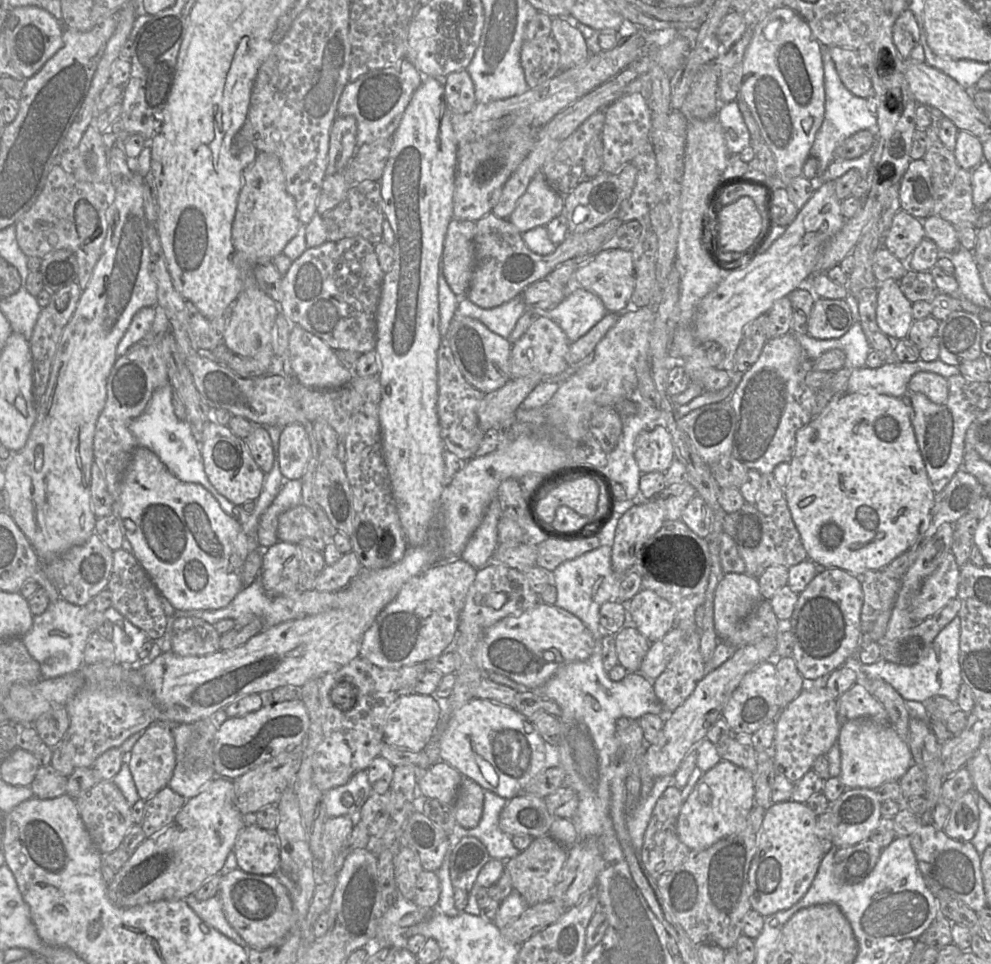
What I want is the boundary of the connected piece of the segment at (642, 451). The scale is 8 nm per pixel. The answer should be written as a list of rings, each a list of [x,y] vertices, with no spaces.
[[[662,425],[640,433],[636,437],[633,454],[641,473],[665,473],[674,460],[670,433]]]

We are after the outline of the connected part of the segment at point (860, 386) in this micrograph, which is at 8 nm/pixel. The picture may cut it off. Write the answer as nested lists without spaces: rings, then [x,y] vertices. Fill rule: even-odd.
[[[940,359],[925,362],[885,362],[878,368],[853,369],[848,380],[847,393],[876,391],[894,397],[905,397],[908,383],[917,372],[933,372],[945,378],[960,374],[957,366],[948,365]]]

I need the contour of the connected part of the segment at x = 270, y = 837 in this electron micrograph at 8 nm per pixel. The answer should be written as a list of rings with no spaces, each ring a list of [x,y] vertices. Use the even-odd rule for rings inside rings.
[[[254,822],[246,823],[241,829],[233,851],[238,868],[250,874],[274,875],[280,862],[280,845],[275,832]]]

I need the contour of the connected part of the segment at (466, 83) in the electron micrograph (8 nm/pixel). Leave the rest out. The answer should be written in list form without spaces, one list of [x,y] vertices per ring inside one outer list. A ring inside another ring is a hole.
[[[466,70],[446,76],[443,86],[446,102],[452,112],[467,113],[477,104],[474,84]]]

